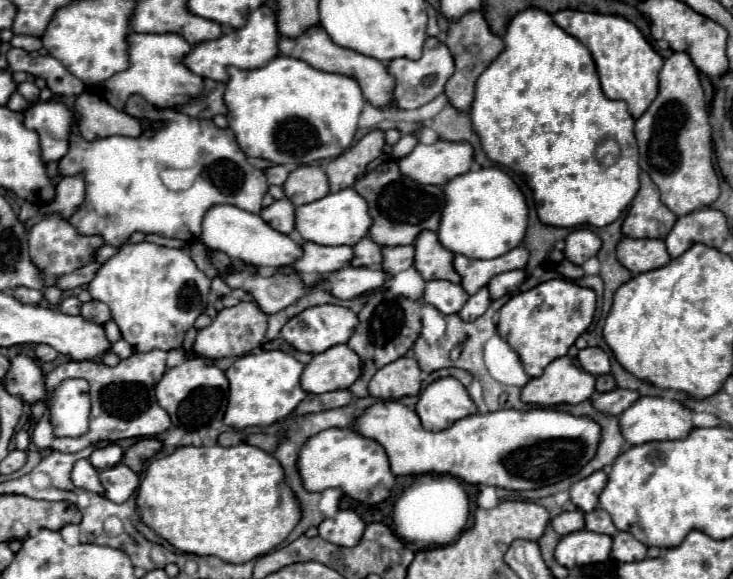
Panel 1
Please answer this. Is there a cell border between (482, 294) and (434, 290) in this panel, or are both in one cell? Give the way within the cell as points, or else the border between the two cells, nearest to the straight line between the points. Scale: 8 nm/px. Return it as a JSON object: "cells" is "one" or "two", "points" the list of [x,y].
{"cells":"two","points":[[459,314],[459,311],[463,308],[463,305],[465,305],[465,303],[469,300],[470,296]]}

